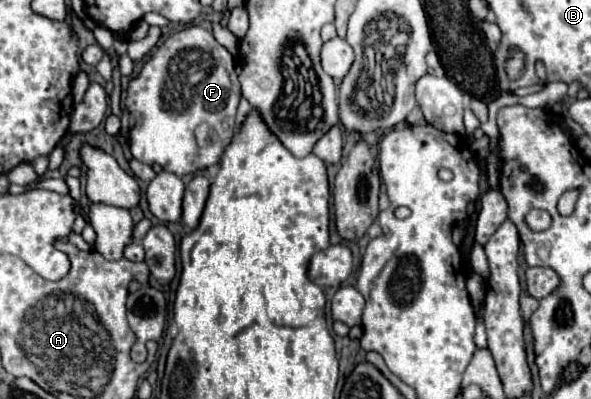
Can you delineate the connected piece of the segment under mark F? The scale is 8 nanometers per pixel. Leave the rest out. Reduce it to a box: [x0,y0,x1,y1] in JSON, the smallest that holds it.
[125,25,241,177]

